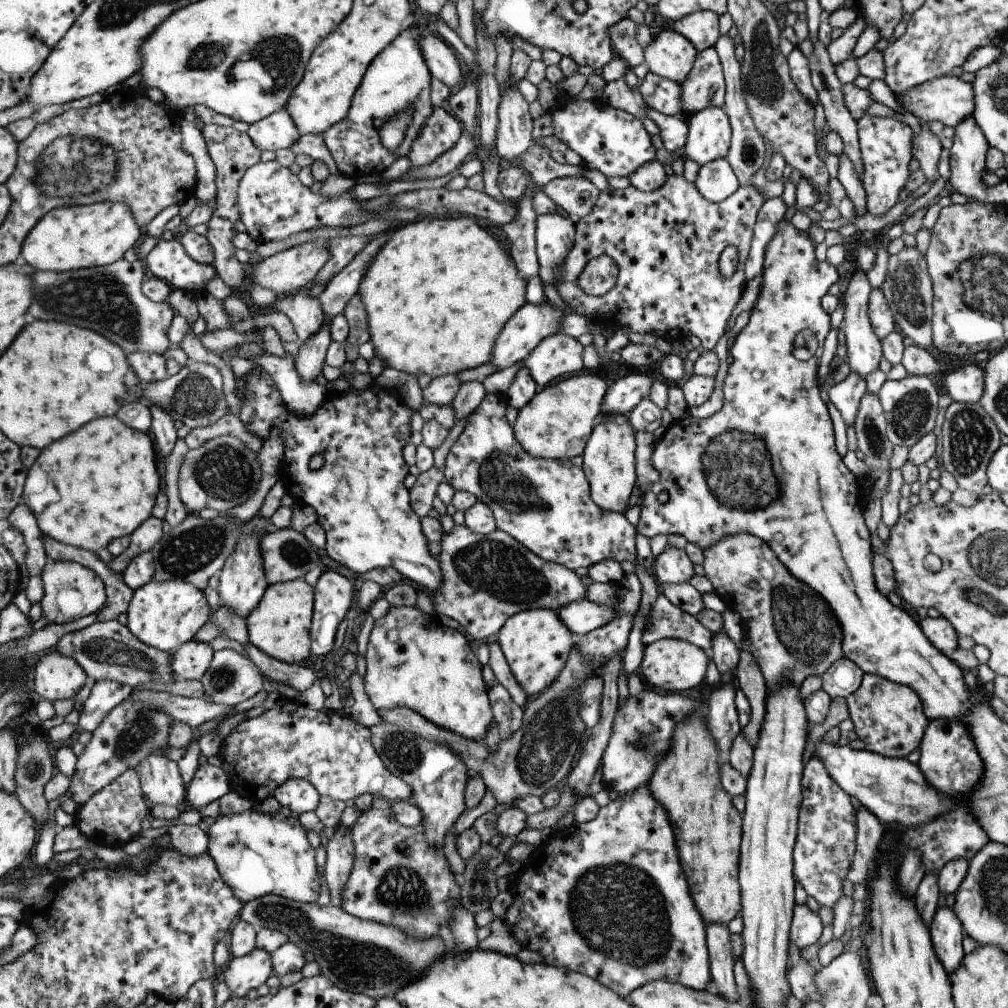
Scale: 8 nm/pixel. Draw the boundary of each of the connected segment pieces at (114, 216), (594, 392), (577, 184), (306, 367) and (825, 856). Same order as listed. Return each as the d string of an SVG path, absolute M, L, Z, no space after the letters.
M105 201L58 208L47 213L28 234L21 260L37 270L58 273L104 267L120 261L127 250L137 246L143 232L127 203Z
M586 371L558 379L539 388L535 396L517 411L516 419L511 425L515 440L527 454L537 458L570 459L573 456L581 456L591 429L601 414L602 400L607 389L605 382L599 376Z
M561 177L541 188L542 192L545 193L555 205L560 206L569 216L578 216L581 220L582 216L585 216L593 208L594 202L598 197L598 190L588 179L585 177Z
M324 315L321 330L318 330L299 346L295 361L299 376L304 380L315 381L315 378L323 370L323 364L326 364L326 354L333 341L332 318L329 315Z
M815 753L804 764L800 785L802 797L792 848L792 871L806 896L831 909L835 900L843 895L841 882L854 853L855 811L851 807L850 796L826 773Z

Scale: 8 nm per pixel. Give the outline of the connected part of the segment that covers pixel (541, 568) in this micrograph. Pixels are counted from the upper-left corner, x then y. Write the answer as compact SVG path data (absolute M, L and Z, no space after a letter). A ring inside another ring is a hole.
M464 524L453 525L450 531L442 533L440 550L434 557L438 560L441 573L439 586L431 592L435 616L441 614L456 620L463 626L470 640L494 639L505 619L516 612L529 609L555 611L564 604L585 599L586 586L581 584L580 578L572 570L554 562L544 561L497 528L482 535L471 532Z

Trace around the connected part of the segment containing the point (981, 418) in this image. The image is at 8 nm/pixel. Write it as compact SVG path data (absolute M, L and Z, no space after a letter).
M950 403L939 430L943 467L961 488L980 494L986 484L986 468L993 453L999 448L999 431L991 417L977 403Z

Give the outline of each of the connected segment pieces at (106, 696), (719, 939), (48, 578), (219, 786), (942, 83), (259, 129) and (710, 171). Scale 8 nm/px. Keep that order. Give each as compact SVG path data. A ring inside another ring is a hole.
M117 681L95 682L79 714L78 726L93 733L118 704L131 698L133 692L132 686Z
M709 923L705 925L706 945L708 948L708 961L710 981L715 984L718 994L731 1002L739 999L736 984L732 975L732 966L736 961L730 947L730 932L724 924Z
M50 560L41 577L46 592L41 602L43 616L47 620L45 625L73 622L77 618L97 612L105 602L108 602L108 592L102 576L97 574L96 570L81 563Z
M201 765L187 785L188 800L195 809L207 806L232 791L229 773L223 766Z
M950 74L945 77L932 78L913 88L908 88L898 98L897 103L900 103L905 111L917 117L919 121L937 120L937 122L941 122L943 126L949 126L949 128L953 128L958 122L961 122L962 118L971 115L974 109L971 85L961 82L957 77Z
M287 108L250 125L247 130L255 146L264 151L275 152L290 146L302 135Z
M726 157L702 164L693 183L698 193L712 203L724 201L739 187Z

